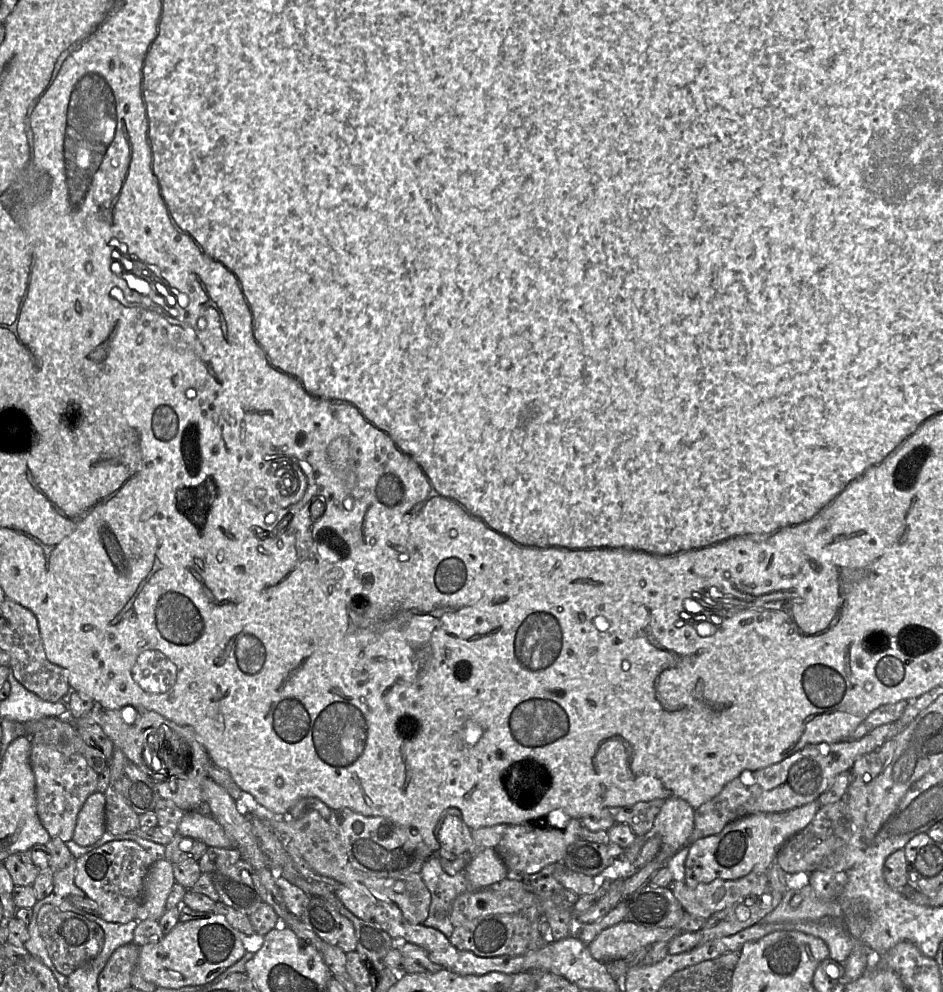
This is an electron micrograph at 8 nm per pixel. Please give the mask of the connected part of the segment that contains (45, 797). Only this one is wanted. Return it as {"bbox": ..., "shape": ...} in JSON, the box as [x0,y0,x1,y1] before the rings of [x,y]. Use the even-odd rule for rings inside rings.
{"bbox":[30,744,98,839],"shape":[[[32,744],[30,765],[35,777],[38,817],[51,838],[73,839],[77,816],[87,798],[97,791],[98,775],[81,754],[64,754],[44,744]]]}

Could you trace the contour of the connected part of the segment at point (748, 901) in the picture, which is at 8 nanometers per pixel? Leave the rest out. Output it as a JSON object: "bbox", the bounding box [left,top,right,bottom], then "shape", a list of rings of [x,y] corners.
{"bbox":[669,870,784,944],"shape":[[[768,870],[751,872],[737,880],[715,880],[709,884],[699,884],[695,888],[690,888],[684,881],[673,881],[669,888],[685,912],[708,920],[700,930],[701,944],[734,935],[760,922],[784,897],[784,894],[770,887]]]}

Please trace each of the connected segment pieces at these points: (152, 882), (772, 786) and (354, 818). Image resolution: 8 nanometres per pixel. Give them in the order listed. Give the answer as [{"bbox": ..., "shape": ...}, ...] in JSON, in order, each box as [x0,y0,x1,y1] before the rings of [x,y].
[{"bbox":[136,860,176,920],"shape":[[[157,860],[151,866],[145,881],[145,892],[136,920],[159,920],[166,912],[166,900],[176,883],[173,864],[168,860]]]},{"bbox":[688,721,903,845],"shape":[[[895,721],[878,726],[859,739],[809,745],[769,767],[744,771],[726,784],[714,798],[695,809],[694,828],[688,845],[700,838],[718,834],[727,824],[739,818],[753,814],[781,813],[816,800],[840,773],[851,770],[859,757],[878,749],[886,740],[895,739],[903,729],[903,725]]]},{"bbox":[328,808,434,878],"shape":[[[343,808],[332,810],[328,822],[338,834],[351,865],[373,877],[399,878],[420,873],[425,861],[434,855],[416,829],[398,825],[381,816],[364,816]]]}]

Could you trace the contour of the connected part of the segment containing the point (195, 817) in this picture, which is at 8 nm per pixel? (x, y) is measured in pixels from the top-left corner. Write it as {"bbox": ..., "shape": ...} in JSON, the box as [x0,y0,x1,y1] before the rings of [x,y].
{"bbox":[177,811,232,847],"shape":[[[197,811],[186,812],[181,819],[177,833],[183,837],[204,842],[208,847],[232,847],[230,838],[213,816],[204,816]]]}

